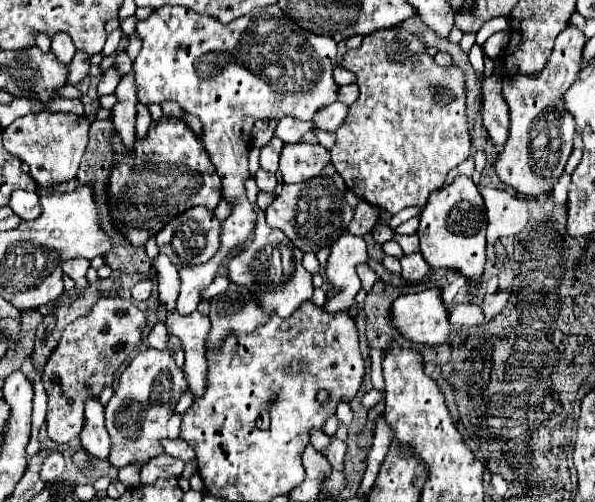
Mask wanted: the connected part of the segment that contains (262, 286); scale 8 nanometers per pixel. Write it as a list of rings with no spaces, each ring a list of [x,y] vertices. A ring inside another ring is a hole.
[[[251,198],[251,204],[255,206],[257,212],[255,234],[251,244],[247,244],[229,260],[229,280],[251,288],[251,292],[255,292],[257,298],[261,300],[265,312],[287,318],[313,294],[311,274],[301,264],[303,252],[295,248],[281,230],[267,226],[265,214],[257,208],[257,198]]]

